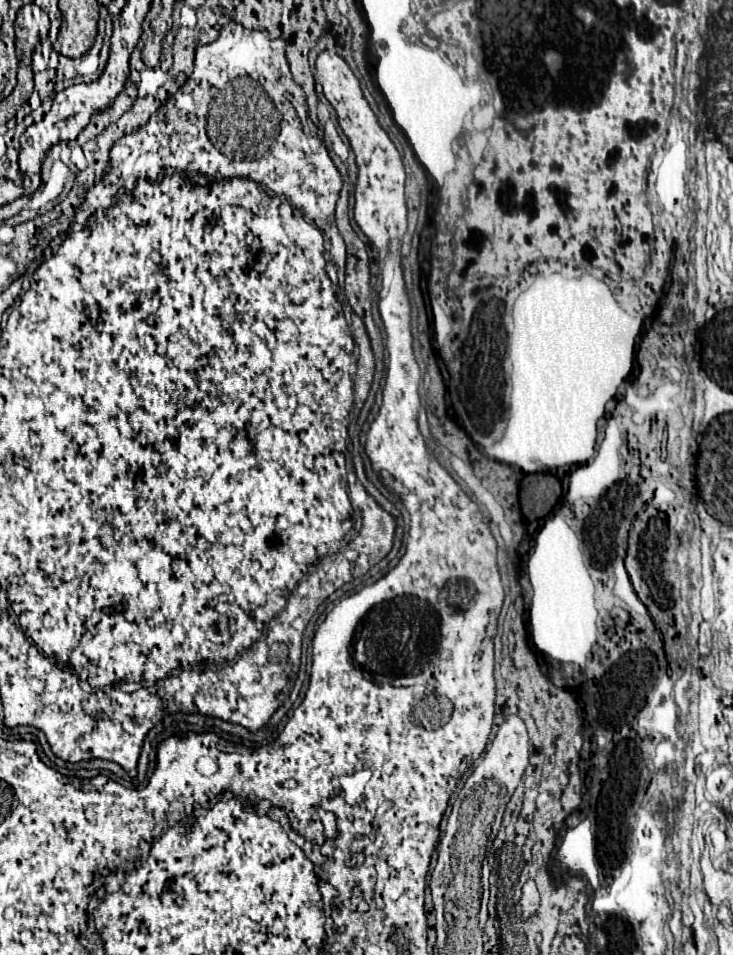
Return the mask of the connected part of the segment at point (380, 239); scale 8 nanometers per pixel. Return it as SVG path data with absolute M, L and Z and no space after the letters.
M322 51L316 59L316 79L324 87L324 97L336 109L338 125L350 141L350 147L358 163L356 205L354 219L362 233L376 249L388 249L392 239L400 239L406 233L406 199L404 199L404 165L398 149L390 141L388 133L380 127L368 101L362 95L360 83L350 71L348 63L340 55Z

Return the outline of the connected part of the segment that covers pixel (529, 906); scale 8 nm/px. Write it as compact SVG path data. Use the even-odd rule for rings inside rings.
M528 881L524 885L524 893L520 897L520 911L522 911L522 917L530 917L532 913L536 913L538 909L538 891L536 891L536 885L534 881Z

